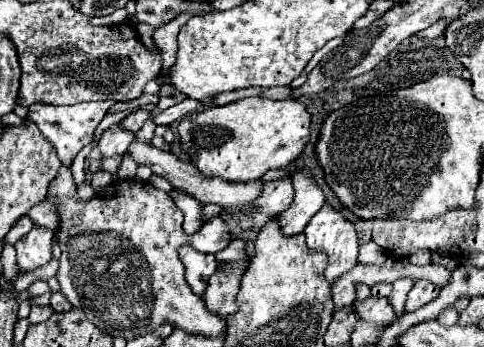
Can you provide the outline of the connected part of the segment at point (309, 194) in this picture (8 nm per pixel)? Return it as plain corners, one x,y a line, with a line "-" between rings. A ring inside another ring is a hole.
300,167
292,173
292,183
294,183
296,197
290,209
278,215
284,235
302,233
308,221
312,219
312,215
316,215
316,211
324,205
324,191
314,181
312,173
306,167

